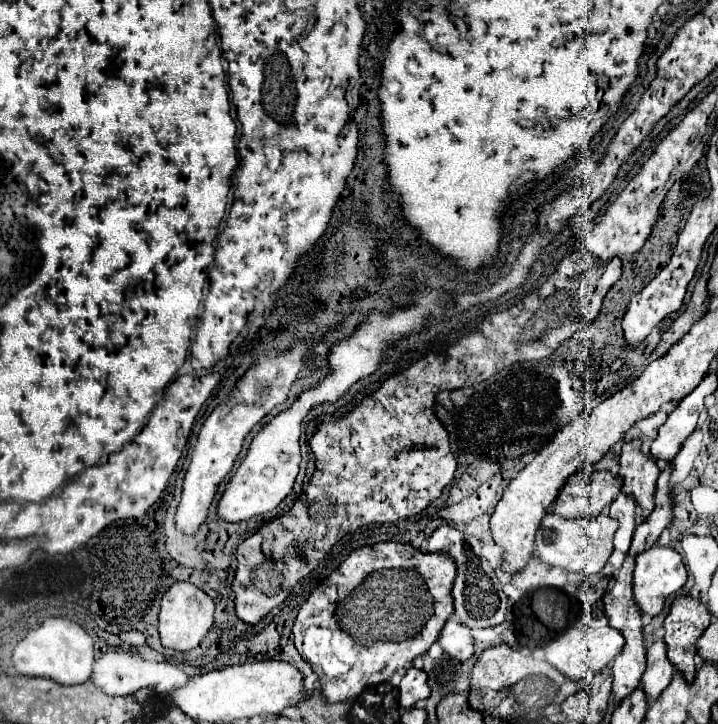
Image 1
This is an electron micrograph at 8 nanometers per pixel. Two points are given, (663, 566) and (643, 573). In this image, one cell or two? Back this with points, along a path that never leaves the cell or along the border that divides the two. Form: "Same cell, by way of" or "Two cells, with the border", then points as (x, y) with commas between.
Same cell, by way of (652, 575)

